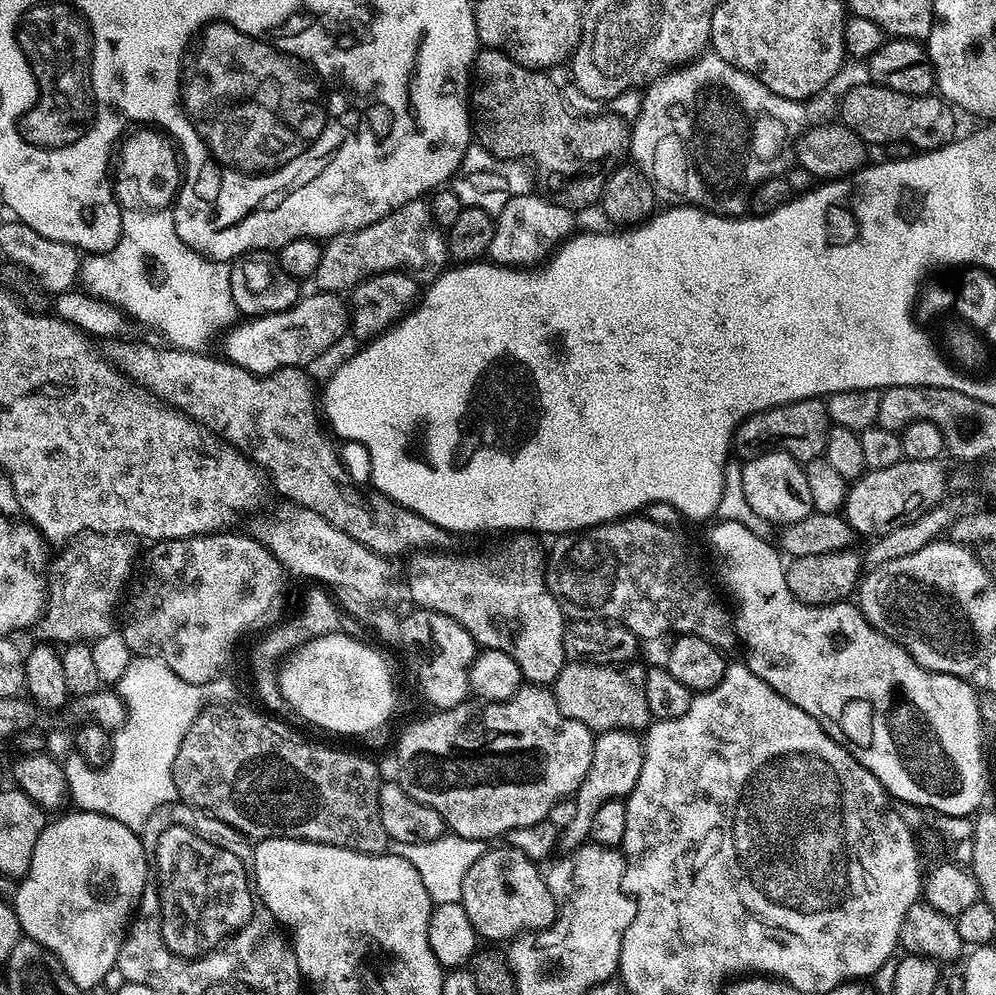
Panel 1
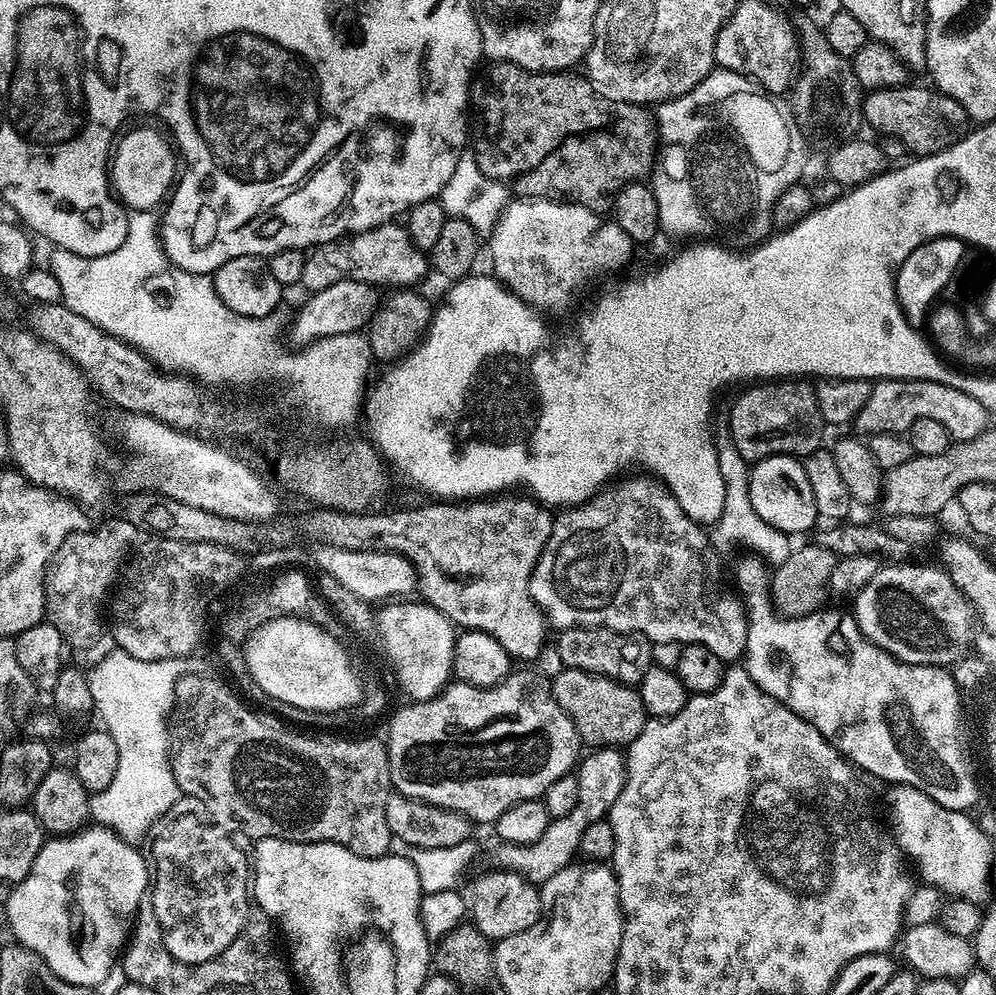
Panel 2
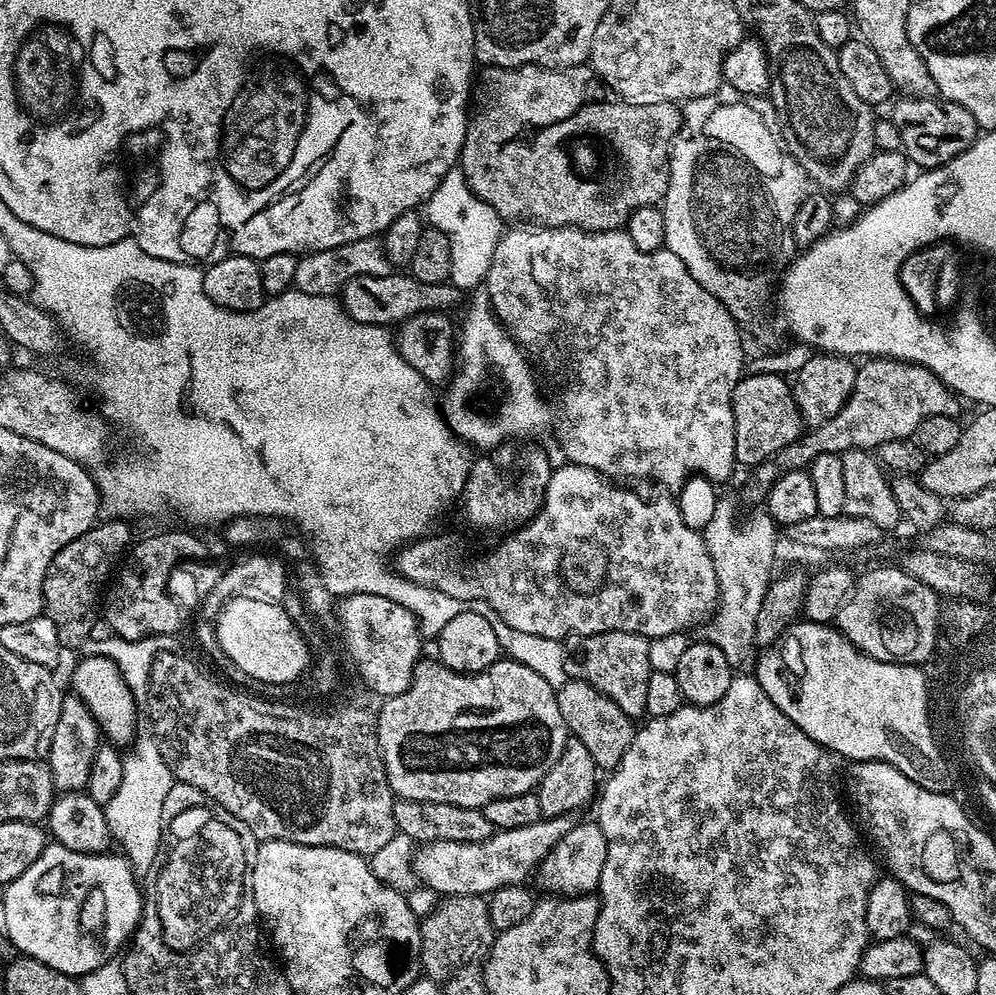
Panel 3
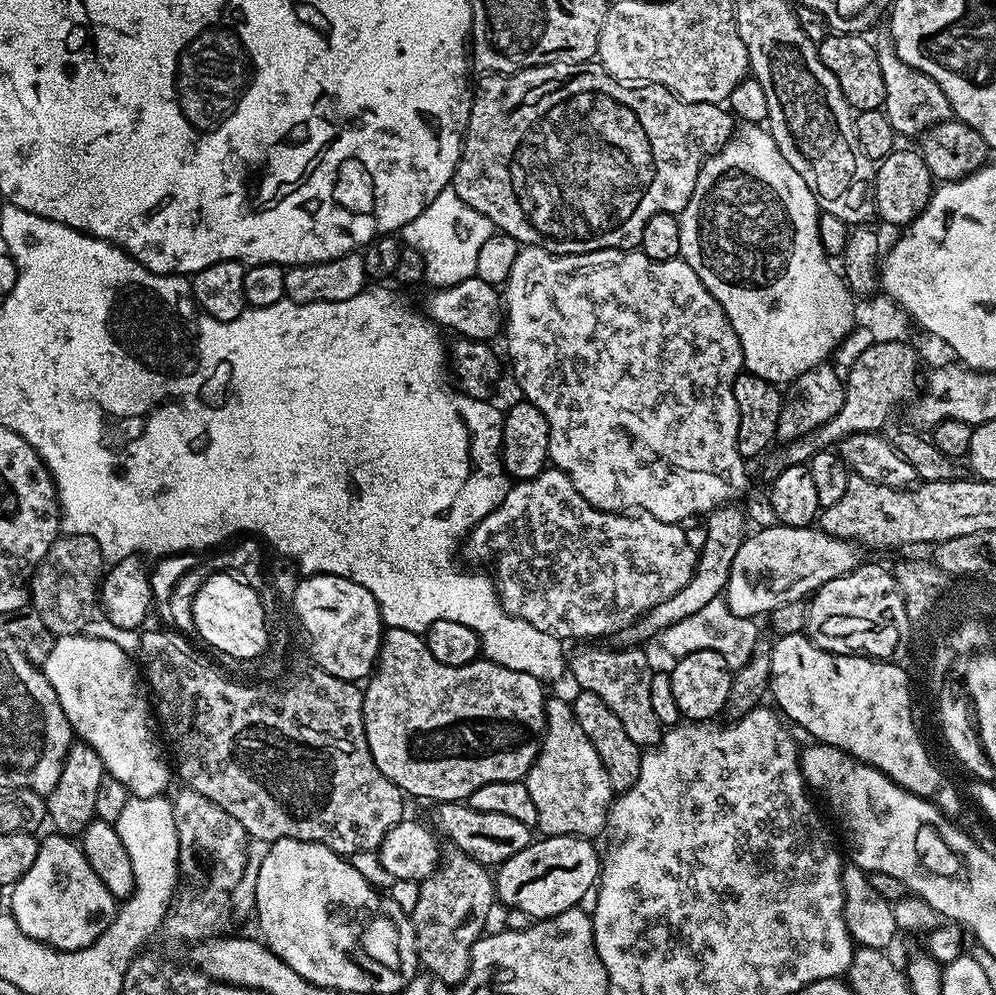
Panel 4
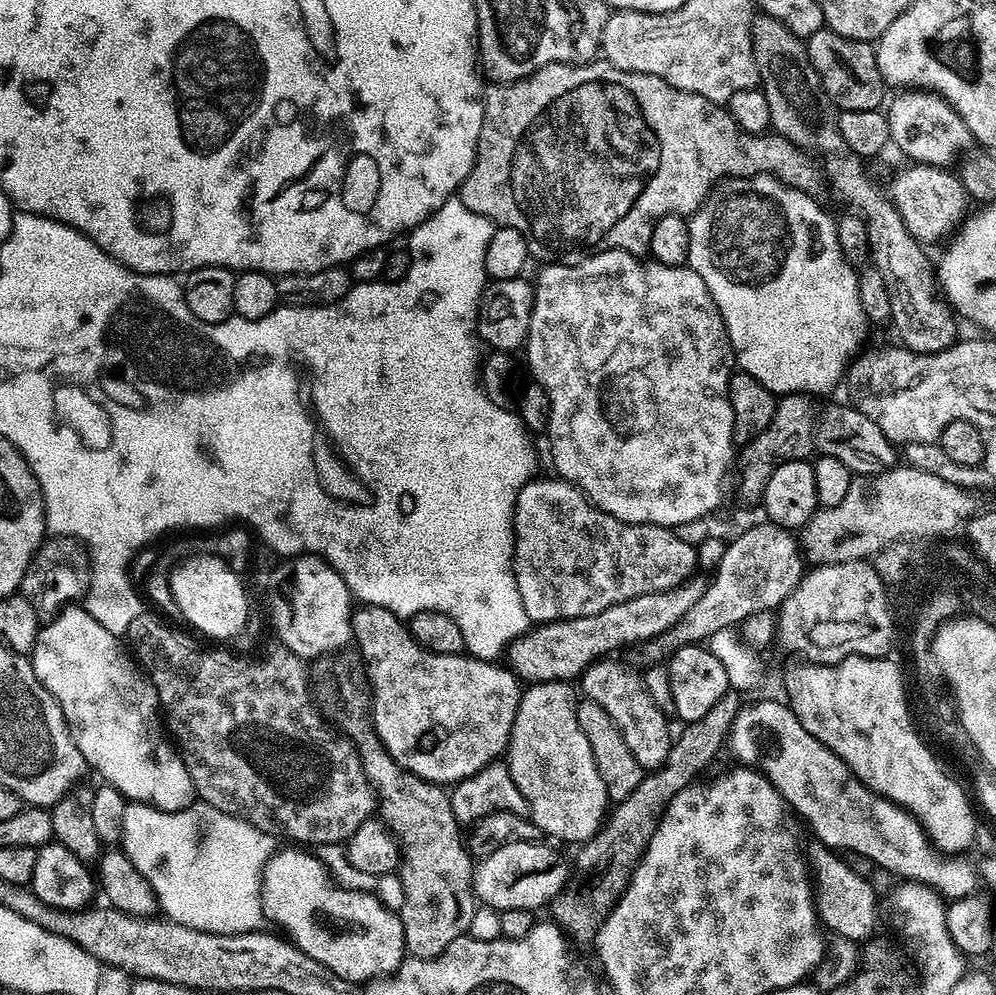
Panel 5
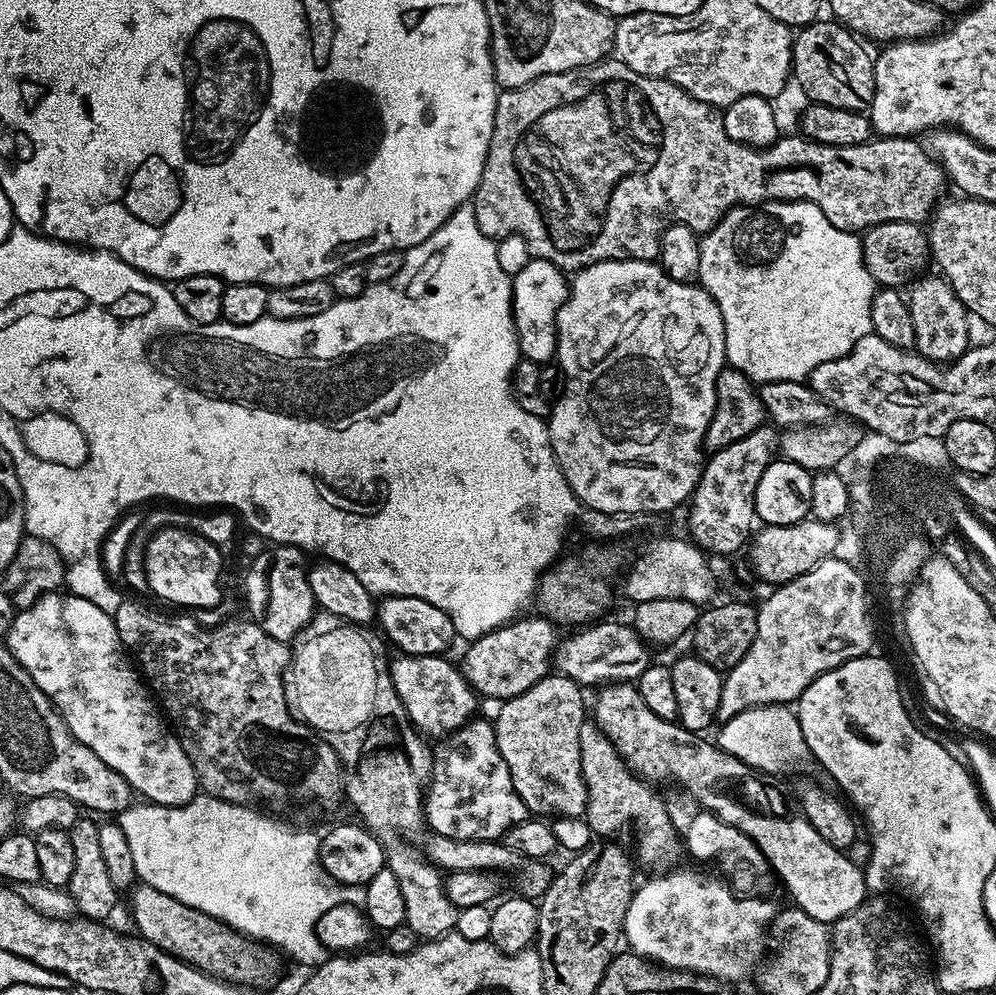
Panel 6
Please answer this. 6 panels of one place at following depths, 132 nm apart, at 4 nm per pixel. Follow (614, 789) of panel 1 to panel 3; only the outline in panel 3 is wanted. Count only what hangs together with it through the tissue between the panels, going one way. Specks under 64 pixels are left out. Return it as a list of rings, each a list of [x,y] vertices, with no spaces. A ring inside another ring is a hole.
[[[571,815],[542,818],[514,830],[493,831],[489,840],[482,842],[430,842],[415,849],[412,861],[416,879],[430,886],[430,890],[446,896],[487,897],[494,890],[511,884],[524,884],[533,879],[541,862],[570,834],[574,823]]]

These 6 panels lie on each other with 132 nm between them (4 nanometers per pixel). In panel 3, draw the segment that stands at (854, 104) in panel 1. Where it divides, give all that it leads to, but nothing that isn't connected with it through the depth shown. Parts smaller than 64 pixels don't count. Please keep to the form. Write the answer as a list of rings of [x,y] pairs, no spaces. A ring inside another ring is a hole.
[[[909,96],[897,99],[891,108],[890,118],[902,134],[902,151],[915,167],[917,164],[917,169],[941,168],[946,162],[958,158],[958,154],[965,152],[976,141],[978,129],[974,114],[949,100],[931,96]]]

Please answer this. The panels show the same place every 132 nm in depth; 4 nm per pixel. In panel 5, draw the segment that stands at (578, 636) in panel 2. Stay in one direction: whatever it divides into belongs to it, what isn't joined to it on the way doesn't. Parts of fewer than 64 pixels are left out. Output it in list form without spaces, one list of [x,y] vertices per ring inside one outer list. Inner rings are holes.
[[[614,658],[595,660],[578,684],[584,687],[583,695],[589,700],[598,702],[610,718],[614,718],[614,726],[626,738],[626,746],[630,746],[630,754],[638,758],[640,767],[645,770],[655,770],[668,763],[668,755],[672,749],[674,732],[668,729],[669,717],[658,706],[654,706],[654,698],[644,689],[644,682],[639,671],[634,672],[620,664]]]

